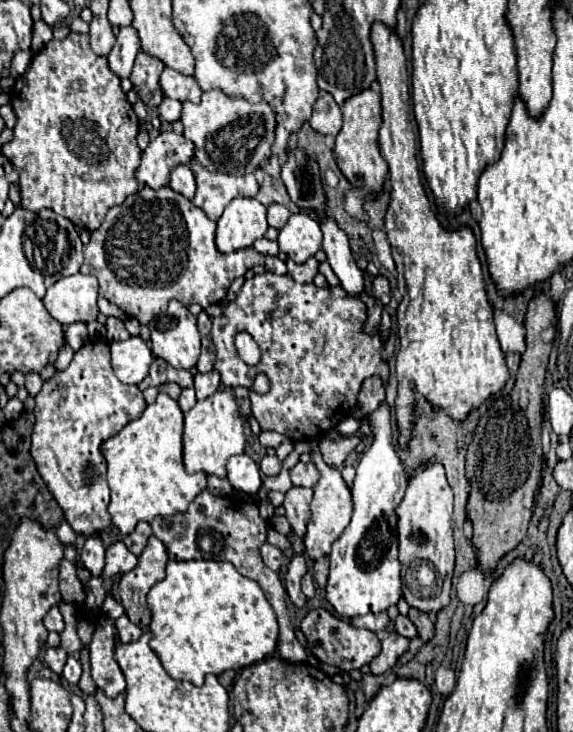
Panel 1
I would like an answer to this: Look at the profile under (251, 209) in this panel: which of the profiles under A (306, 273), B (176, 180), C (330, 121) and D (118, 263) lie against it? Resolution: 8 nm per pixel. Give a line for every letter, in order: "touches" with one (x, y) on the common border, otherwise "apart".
A: apart
B: apart
C: apart
D: touches (222, 251)

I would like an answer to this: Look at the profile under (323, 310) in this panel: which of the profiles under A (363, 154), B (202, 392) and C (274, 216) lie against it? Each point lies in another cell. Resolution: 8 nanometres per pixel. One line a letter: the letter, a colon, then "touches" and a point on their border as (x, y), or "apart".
A: apart
B: touches (219, 376)
C: apart

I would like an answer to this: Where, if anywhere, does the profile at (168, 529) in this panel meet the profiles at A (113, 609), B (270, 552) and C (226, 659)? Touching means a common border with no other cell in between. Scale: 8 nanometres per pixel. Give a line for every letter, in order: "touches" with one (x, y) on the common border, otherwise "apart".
A: apart
B: touches (263, 560)
C: touches (247, 577)

